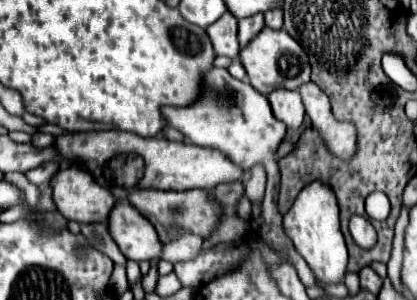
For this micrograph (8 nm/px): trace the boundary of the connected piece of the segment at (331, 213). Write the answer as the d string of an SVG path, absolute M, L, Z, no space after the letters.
M324 182L308 184L292 204L292 208L284 214L286 234L292 238L296 250L312 268L314 276L324 284L342 282L348 264L348 252L344 234L340 230L340 208L336 202L336 194Z

